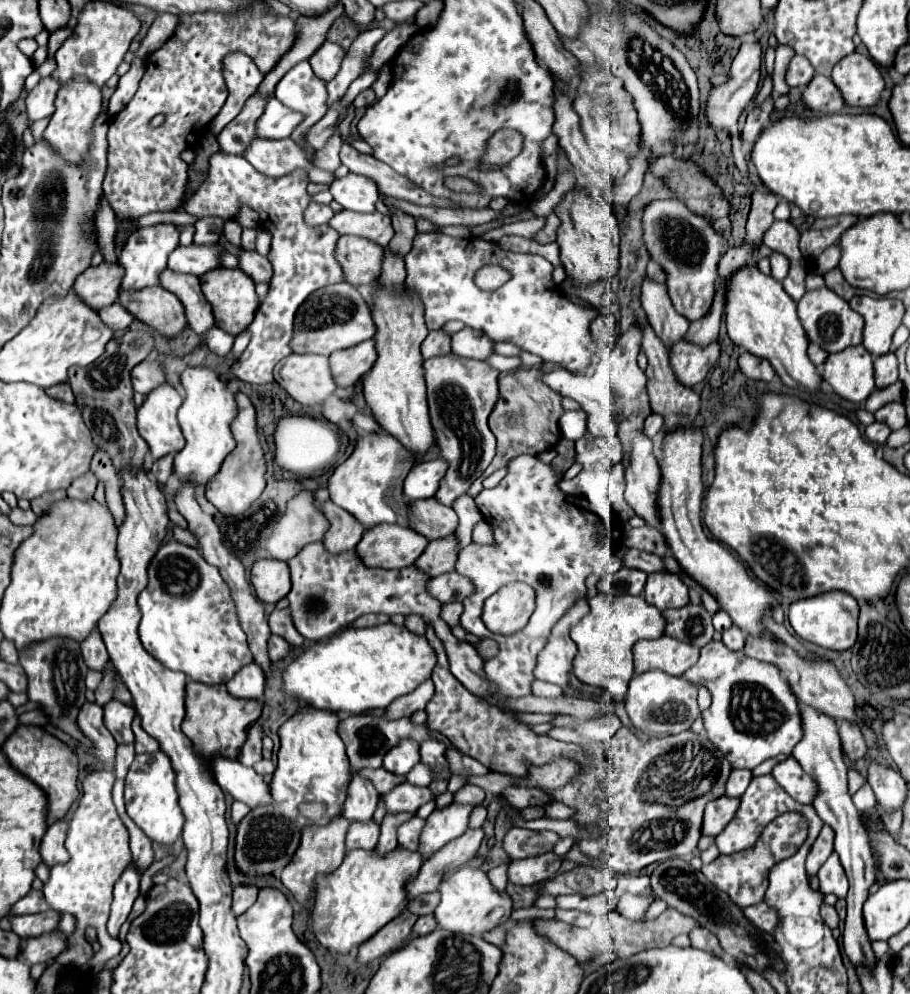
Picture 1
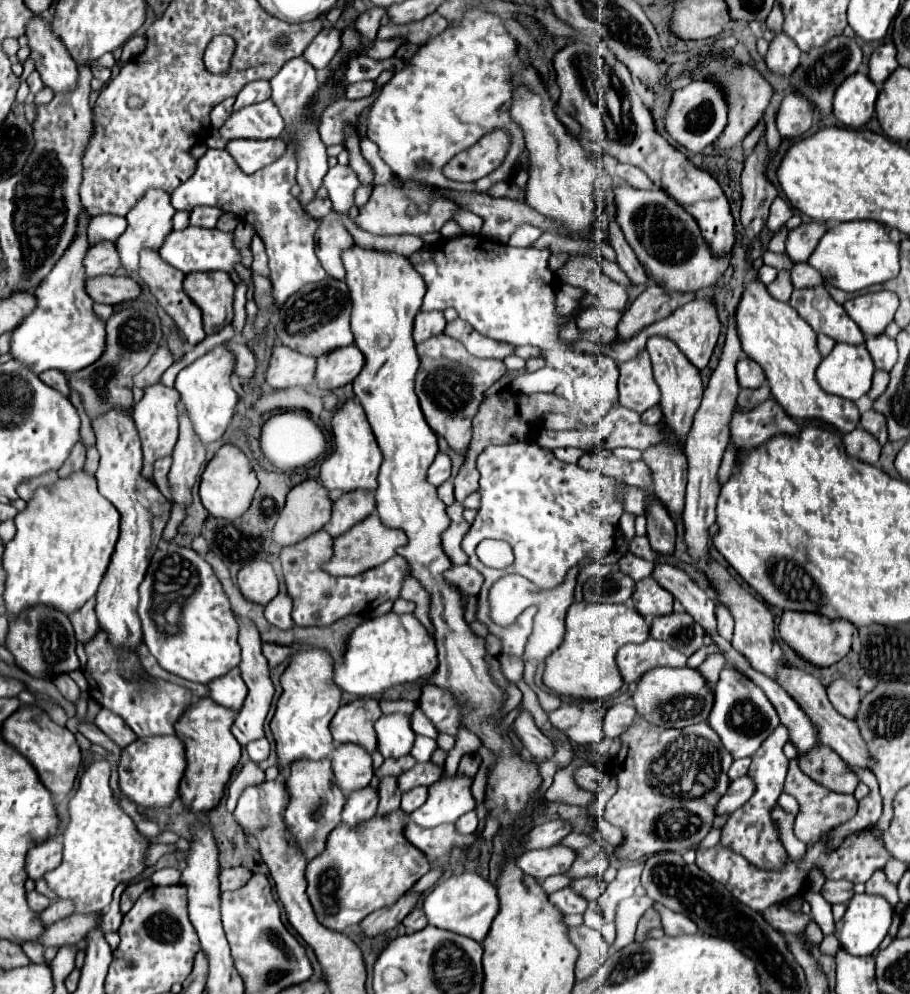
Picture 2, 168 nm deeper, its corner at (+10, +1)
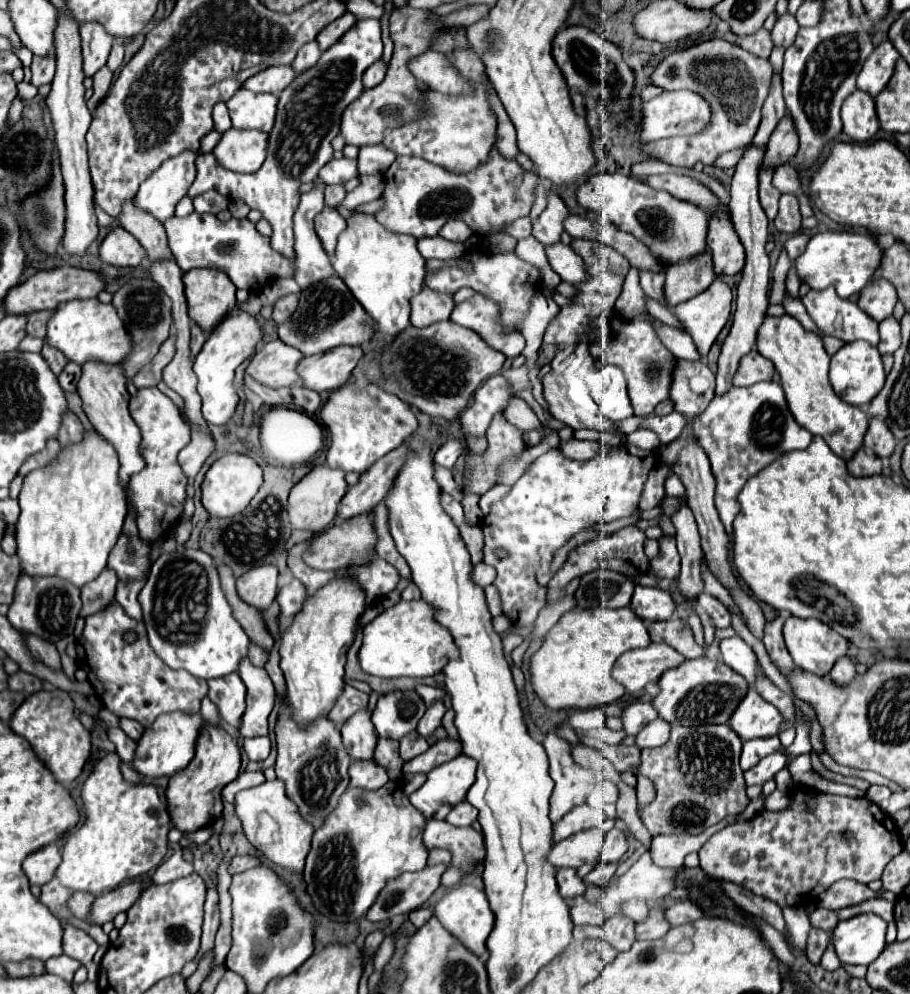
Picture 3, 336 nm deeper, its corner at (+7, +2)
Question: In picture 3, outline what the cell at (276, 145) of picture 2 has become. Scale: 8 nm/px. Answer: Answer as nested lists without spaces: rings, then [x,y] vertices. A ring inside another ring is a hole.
[[[232,127],[222,133],[218,145],[212,149],[212,155],[230,171],[254,173],[264,163],[266,145],[268,133]]]

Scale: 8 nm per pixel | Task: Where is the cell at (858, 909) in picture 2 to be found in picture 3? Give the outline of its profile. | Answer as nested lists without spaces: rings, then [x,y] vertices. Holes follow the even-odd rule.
[[[868,913],[840,921],[832,931],[834,951],[844,965],[870,965],[886,947],[886,921]]]

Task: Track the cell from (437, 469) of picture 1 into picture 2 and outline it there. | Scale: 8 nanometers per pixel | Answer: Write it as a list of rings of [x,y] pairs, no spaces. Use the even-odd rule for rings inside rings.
[[[437,454],[433,464],[427,470],[427,482],[433,486],[443,484],[451,476],[451,460],[445,454]]]

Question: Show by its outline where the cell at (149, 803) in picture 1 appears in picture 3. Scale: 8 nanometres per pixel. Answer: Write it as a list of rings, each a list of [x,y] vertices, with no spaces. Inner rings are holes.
[[[174,711],[174,713],[162,713],[142,735],[136,747],[136,757],[132,767],[142,773],[146,779],[156,779],[156,777],[172,777],[176,771],[184,769],[192,757],[194,757],[194,745],[200,735],[200,729],[204,725],[204,719],[200,713],[184,713],[184,711]]]

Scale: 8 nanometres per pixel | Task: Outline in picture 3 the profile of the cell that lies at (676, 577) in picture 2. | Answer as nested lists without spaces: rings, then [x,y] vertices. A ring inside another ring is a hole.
[[[740,637],[722,639],[720,651],[722,651],[724,663],[730,665],[730,667],[732,667],[736,673],[740,673],[742,677],[746,677],[746,681],[748,681],[750,685],[754,685],[756,669],[758,669],[758,659],[756,659],[754,651],[752,651]]]

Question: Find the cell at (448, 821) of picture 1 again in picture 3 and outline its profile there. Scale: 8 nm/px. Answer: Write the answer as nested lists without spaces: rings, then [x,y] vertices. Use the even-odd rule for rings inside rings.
[[[460,753],[452,761],[432,769],[428,773],[426,783],[420,787],[420,791],[414,791],[410,795],[410,803],[416,809],[420,809],[428,819],[444,819],[452,807],[456,807],[460,801],[466,799],[466,793],[474,785],[474,781],[476,781],[476,761],[472,757]]]

